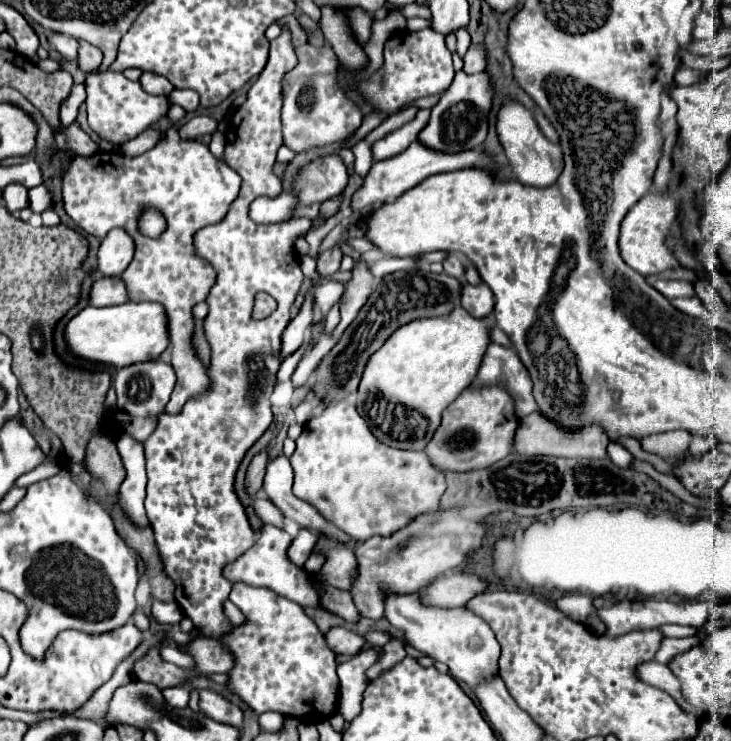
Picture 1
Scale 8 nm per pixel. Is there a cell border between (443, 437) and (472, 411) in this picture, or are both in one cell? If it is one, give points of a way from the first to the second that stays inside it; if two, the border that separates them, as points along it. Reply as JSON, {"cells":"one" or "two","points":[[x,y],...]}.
{"cells":"one","points":[[459,425]]}

